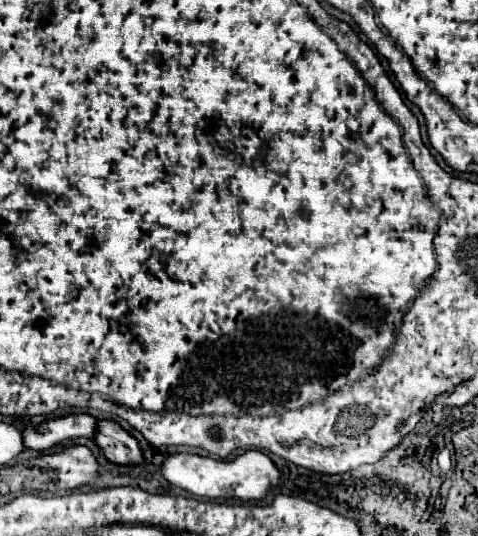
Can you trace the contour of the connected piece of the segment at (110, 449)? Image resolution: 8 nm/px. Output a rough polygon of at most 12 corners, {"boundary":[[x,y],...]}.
{"boundary":[[99,421],[95,443],[117,465],[145,461],[137,439],[113,421]]}

